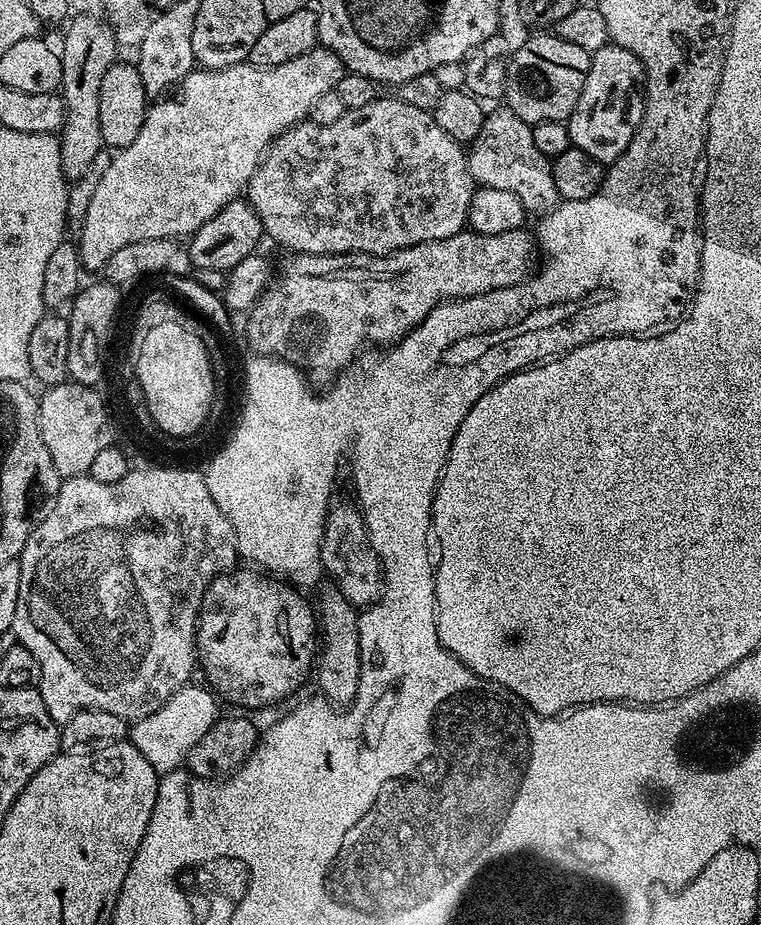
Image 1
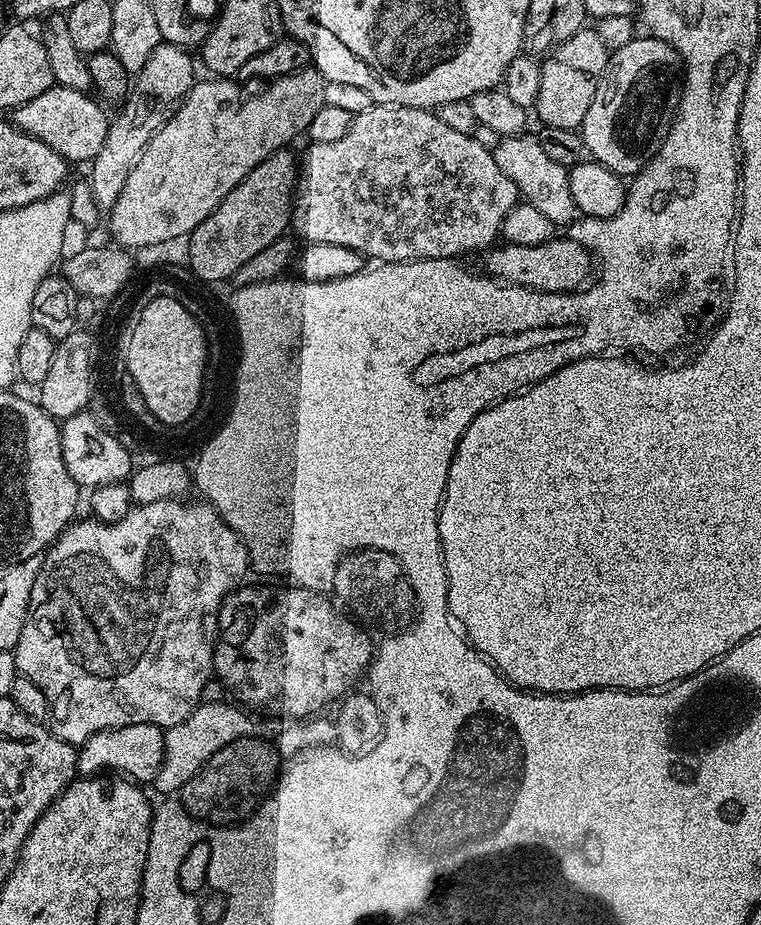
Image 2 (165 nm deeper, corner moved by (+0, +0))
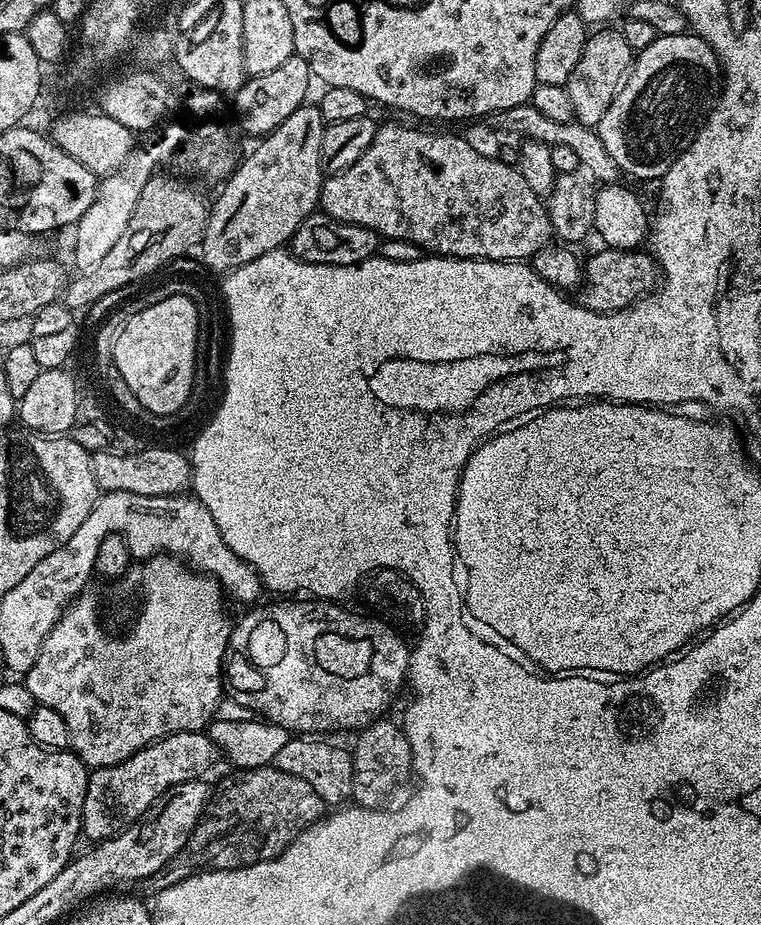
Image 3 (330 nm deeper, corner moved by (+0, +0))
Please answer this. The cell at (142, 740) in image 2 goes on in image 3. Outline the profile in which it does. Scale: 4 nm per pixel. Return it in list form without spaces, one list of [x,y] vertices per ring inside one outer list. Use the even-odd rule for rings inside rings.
[[[179,732],[178,734],[170,734],[166,738],[156,740],[153,744],[148,744],[142,750],[138,750],[130,758],[126,758],[122,762],[118,762],[114,766],[106,766],[105,768],[93,768],[88,774],[88,789],[86,790],[86,802],[82,806],[82,832],[85,837],[89,836],[89,841],[99,842],[102,840],[108,840],[112,836],[117,836],[123,828],[128,828],[130,825],[139,820],[143,816],[144,811],[149,808],[150,805],[157,800],[164,792],[169,792],[174,786],[178,786],[182,782],[190,782],[191,780],[199,780],[212,768],[212,763],[215,762],[216,756],[218,757],[218,749],[216,743],[204,732]]]

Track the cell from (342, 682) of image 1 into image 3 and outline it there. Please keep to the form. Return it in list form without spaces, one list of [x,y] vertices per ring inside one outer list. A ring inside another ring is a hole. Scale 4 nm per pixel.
[[[381,718],[359,729],[356,748],[351,749],[353,788],[351,799],[361,808],[379,809],[380,804],[399,784],[404,784],[413,775],[412,751],[403,727]]]

